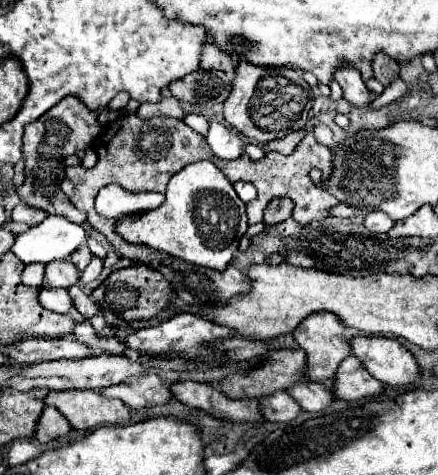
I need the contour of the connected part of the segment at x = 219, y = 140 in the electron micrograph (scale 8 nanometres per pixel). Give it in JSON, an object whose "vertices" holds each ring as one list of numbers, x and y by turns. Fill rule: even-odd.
{"vertices":[[215,120,209,122,209,132,205,138,217,158,233,160,233,158,237,158,237,154,243,152,243,142,241,142,239,134]]}

